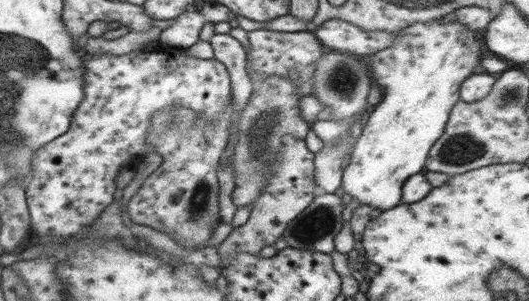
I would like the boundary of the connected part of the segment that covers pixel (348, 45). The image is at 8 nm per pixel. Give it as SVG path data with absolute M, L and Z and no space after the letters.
M332 19L312 27L316 38L326 49L368 56L389 47L399 31L365 31L356 24L342 19Z

